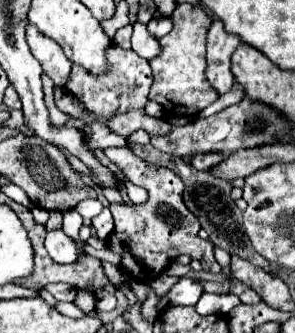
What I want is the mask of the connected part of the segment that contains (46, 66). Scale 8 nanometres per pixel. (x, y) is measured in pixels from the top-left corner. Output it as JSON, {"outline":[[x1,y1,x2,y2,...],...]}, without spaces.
{"outline":[[28,22,26,39,32,54,40,62,43,72,54,81,56,87,64,87,68,83,72,63,67,59,59,45,46,37]]}

